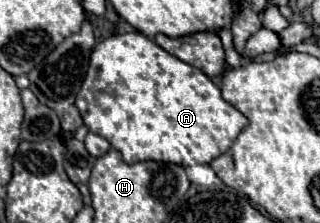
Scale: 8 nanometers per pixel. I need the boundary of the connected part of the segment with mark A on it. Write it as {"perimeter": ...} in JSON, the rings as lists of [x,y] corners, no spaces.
{"perimeter":[[[137,31],[111,35],[93,47],[89,69],[81,83],[81,91],[77,93],[75,105],[89,131],[107,139],[111,147],[123,155],[125,163],[177,163],[185,167],[186,173],[187,167],[209,165],[211,159],[225,153],[249,123],[243,113],[221,97],[219,87],[203,71],[169,55],[155,41]]]}

